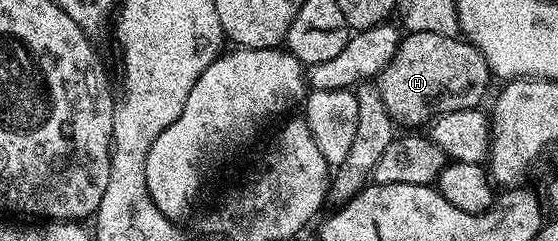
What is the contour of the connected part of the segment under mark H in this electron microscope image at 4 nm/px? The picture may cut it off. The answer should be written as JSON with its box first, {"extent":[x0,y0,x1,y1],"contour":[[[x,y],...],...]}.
{"extent":[377,33,492,126],"contour":[[[407,33],[377,78],[385,107],[400,126],[419,125],[440,113],[476,108],[490,81],[492,71],[476,45],[458,36],[432,33]]]}

